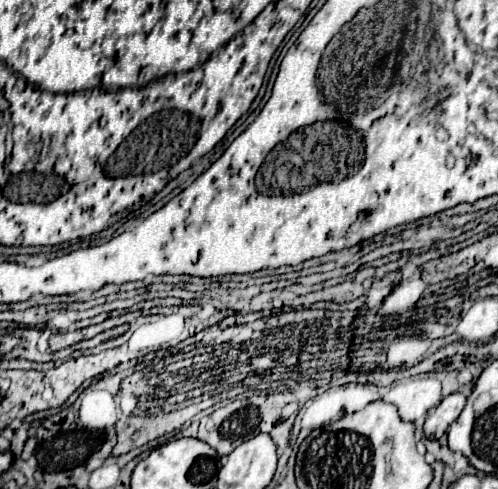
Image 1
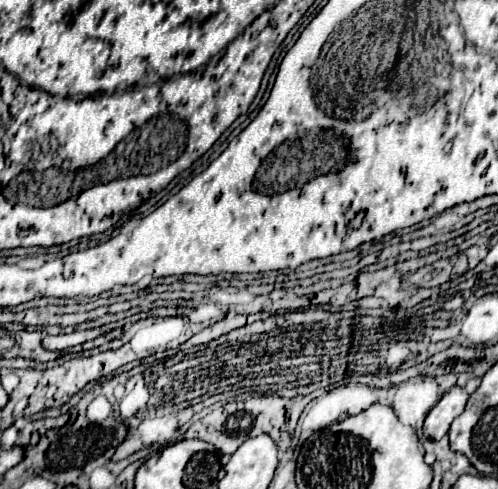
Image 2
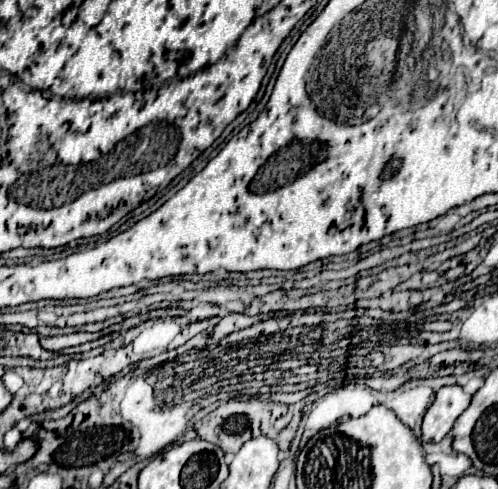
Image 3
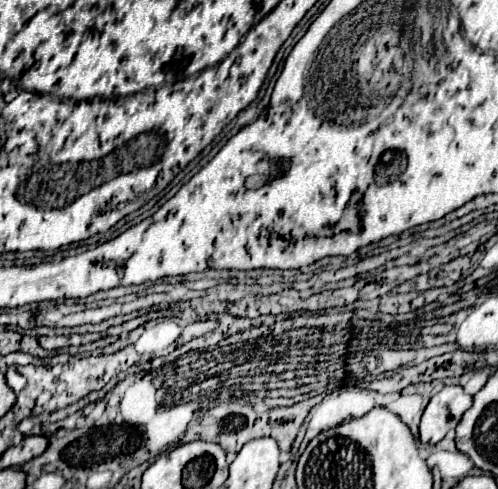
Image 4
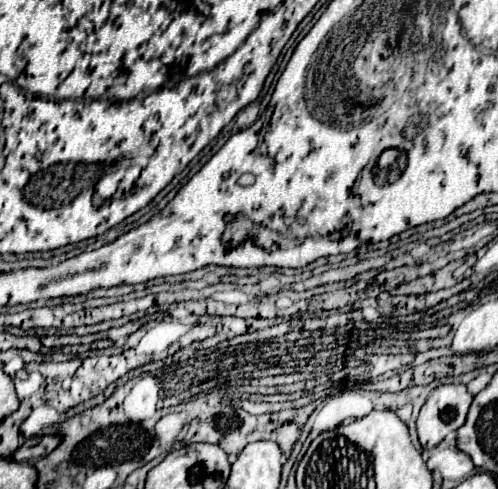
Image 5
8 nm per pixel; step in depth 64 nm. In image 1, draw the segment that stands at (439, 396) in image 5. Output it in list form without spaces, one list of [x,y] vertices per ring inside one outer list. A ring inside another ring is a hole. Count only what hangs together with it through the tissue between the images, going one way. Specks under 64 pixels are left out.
[[[452,392],[450,396],[446,396],[426,418],[424,424],[424,436],[426,438],[440,438],[448,426],[460,416],[460,412],[464,410],[466,404],[466,396],[462,392]]]

